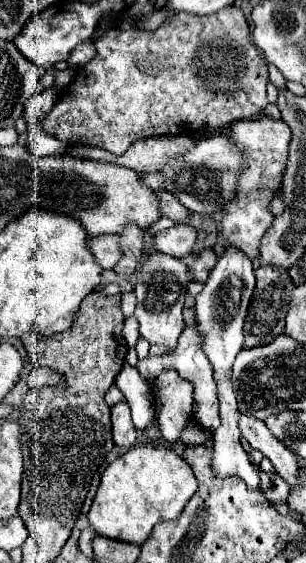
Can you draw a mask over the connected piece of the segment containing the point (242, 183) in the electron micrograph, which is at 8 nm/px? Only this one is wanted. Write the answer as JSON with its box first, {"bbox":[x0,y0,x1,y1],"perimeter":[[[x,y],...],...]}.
{"bbox":[220,117,290,259],"perimeter":[[[270,117],[260,119],[242,119],[230,125],[230,141],[240,149],[244,157],[244,165],[238,177],[236,195],[224,205],[224,215],[220,219],[220,237],[238,251],[246,253],[250,259],[258,257],[258,245],[262,235],[272,225],[274,215],[270,211],[270,201],[282,189],[284,167],[288,161],[288,145],[290,145],[290,127],[280,119],[274,121]]]}

